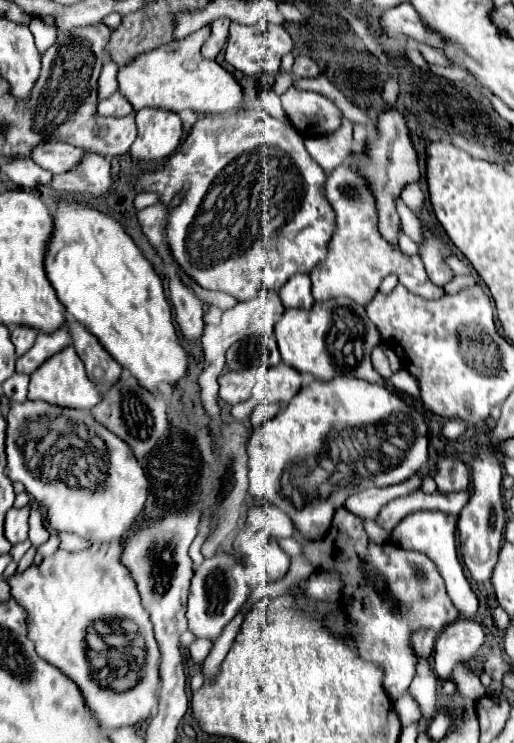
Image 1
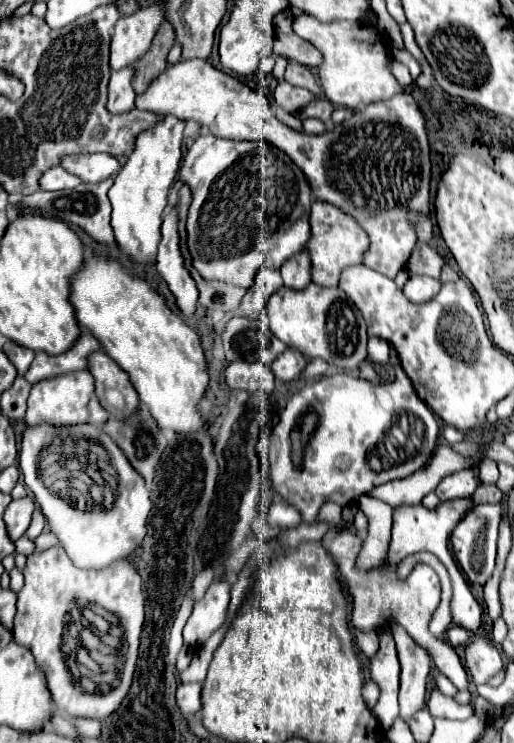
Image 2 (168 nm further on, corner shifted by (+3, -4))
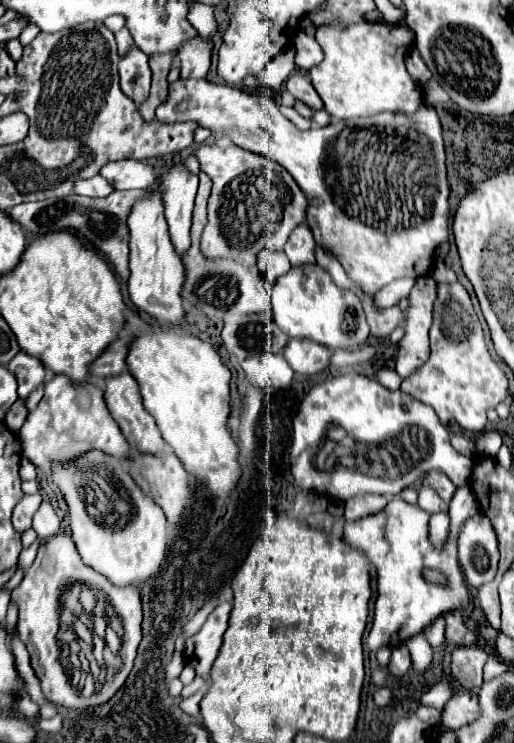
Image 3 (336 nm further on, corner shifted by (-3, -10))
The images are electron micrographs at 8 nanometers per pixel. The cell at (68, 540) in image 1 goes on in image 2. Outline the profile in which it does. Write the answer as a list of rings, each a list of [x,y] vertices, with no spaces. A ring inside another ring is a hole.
[[[41,533],[41,535],[35,539],[37,551],[39,551],[39,549],[45,551],[45,549],[49,549],[49,547],[53,547],[53,545],[57,545],[57,537],[55,537],[53,533]]]

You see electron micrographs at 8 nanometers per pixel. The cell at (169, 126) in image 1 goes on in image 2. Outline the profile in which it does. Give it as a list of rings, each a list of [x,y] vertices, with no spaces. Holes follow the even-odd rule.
[[[165,115],[159,123],[145,129],[137,139],[127,163],[121,167],[119,175],[115,177],[113,187],[109,189],[109,199],[113,205],[111,225],[117,243],[121,249],[133,257],[137,263],[153,263],[159,245],[159,227],[161,227],[161,213],[167,207],[169,187],[177,177],[179,161],[181,161],[181,145],[183,145],[183,129],[185,121]]]

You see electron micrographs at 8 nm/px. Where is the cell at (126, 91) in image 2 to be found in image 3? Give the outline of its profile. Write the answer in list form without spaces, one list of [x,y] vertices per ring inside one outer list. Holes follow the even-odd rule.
[[[135,45],[121,57],[119,63],[119,75],[121,75],[121,91],[131,97],[137,105],[141,105],[151,87],[151,69],[147,63],[147,55],[139,51]]]

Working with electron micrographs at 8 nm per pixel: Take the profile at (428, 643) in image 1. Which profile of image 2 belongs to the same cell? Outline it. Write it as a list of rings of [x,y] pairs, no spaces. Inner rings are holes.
[[[389,625],[399,653],[401,663],[401,691],[399,691],[399,705],[401,705],[401,719],[409,721],[413,713],[417,713],[425,705],[425,691],[427,691],[427,677],[431,673],[431,659],[427,651],[399,625]]]

